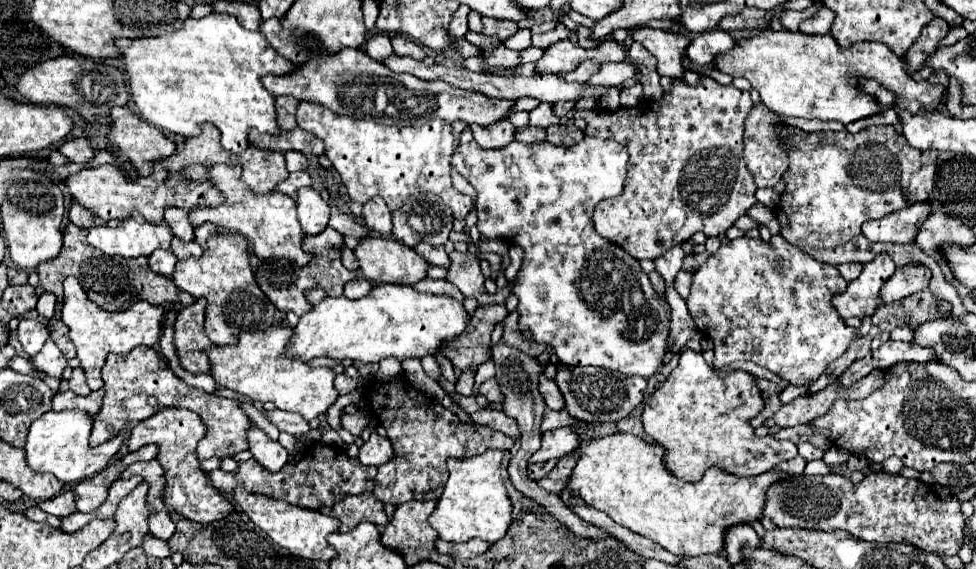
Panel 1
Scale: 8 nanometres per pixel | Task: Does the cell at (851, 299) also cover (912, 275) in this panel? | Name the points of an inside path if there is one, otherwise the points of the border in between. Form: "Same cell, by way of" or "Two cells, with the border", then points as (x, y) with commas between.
Two cells, with the border (882, 305), (881, 289), (884, 287), (884, 284), (894, 275), (894, 272), (897, 270), (897, 267)

